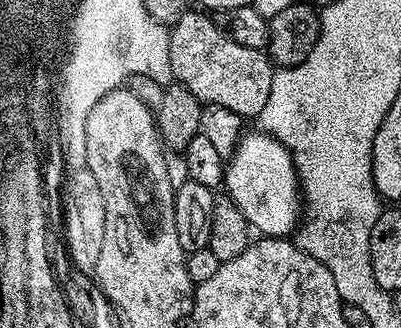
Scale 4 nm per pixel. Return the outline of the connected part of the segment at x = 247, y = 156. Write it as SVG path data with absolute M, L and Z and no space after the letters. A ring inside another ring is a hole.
M261 129L243 134L226 164L225 194L244 213L251 228L262 237L290 237L295 234L304 211L298 174L288 149Z

